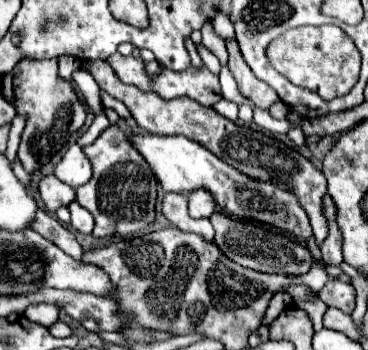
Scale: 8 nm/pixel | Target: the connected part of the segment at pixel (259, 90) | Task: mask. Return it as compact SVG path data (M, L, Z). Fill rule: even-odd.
M228 40L226 42L228 46L228 52L230 52L230 62L228 62L228 68L232 72L232 76L236 78L238 82L238 90L244 98L248 98L256 108L270 108L274 102L278 102L278 96L276 96L276 90L270 88L268 84L256 80L256 76L252 74L252 70L248 68L248 64L244 62L240 50L238 50L238 44L236 40Z

